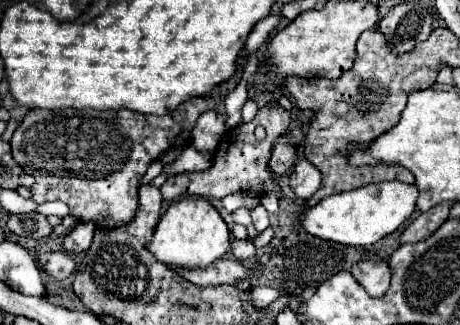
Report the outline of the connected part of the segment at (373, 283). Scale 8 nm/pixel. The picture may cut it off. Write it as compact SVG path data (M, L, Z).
M360 260L350 272L372 296L382 296L390 286L390 268L384 260Z

